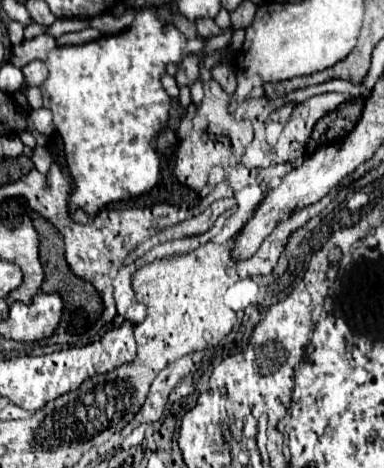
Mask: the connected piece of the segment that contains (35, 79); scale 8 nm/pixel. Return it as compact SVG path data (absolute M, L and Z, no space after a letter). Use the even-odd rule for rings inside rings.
M31 61L23 67L23 75L27 85L41 85L47 79L47 67L43 61Z

